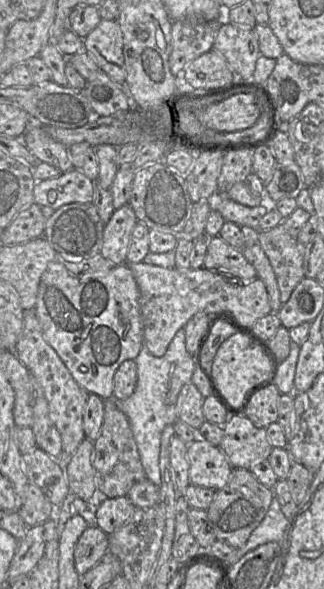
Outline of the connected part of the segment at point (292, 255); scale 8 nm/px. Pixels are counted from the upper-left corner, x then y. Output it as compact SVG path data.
M283 223L259 232L259 244L276 276L280 301L283 305L288 301L295 287L305 278L304 244L290 235Z

